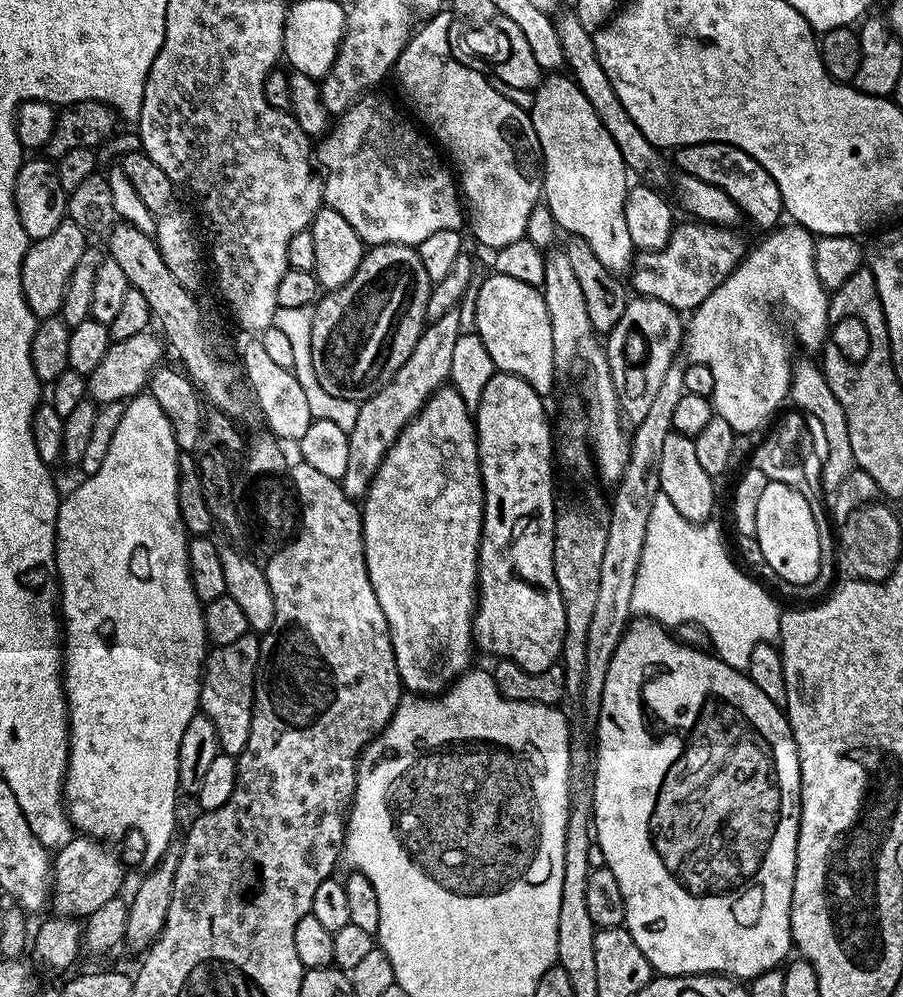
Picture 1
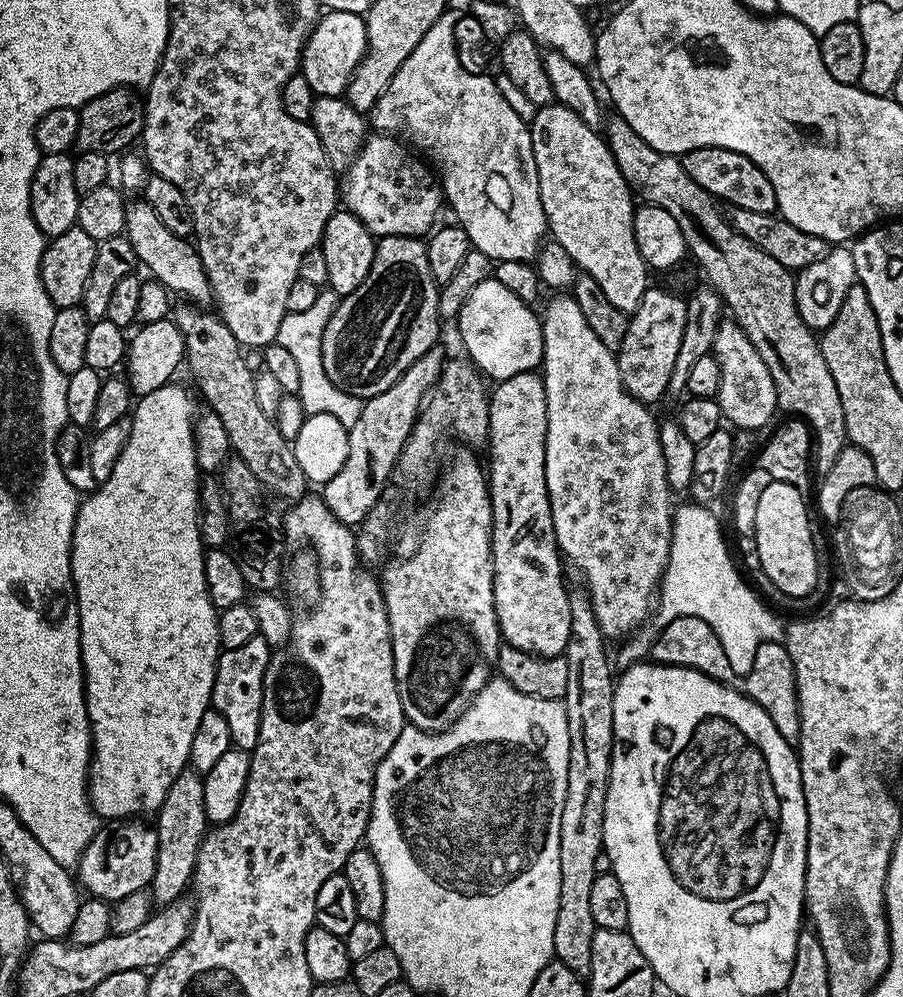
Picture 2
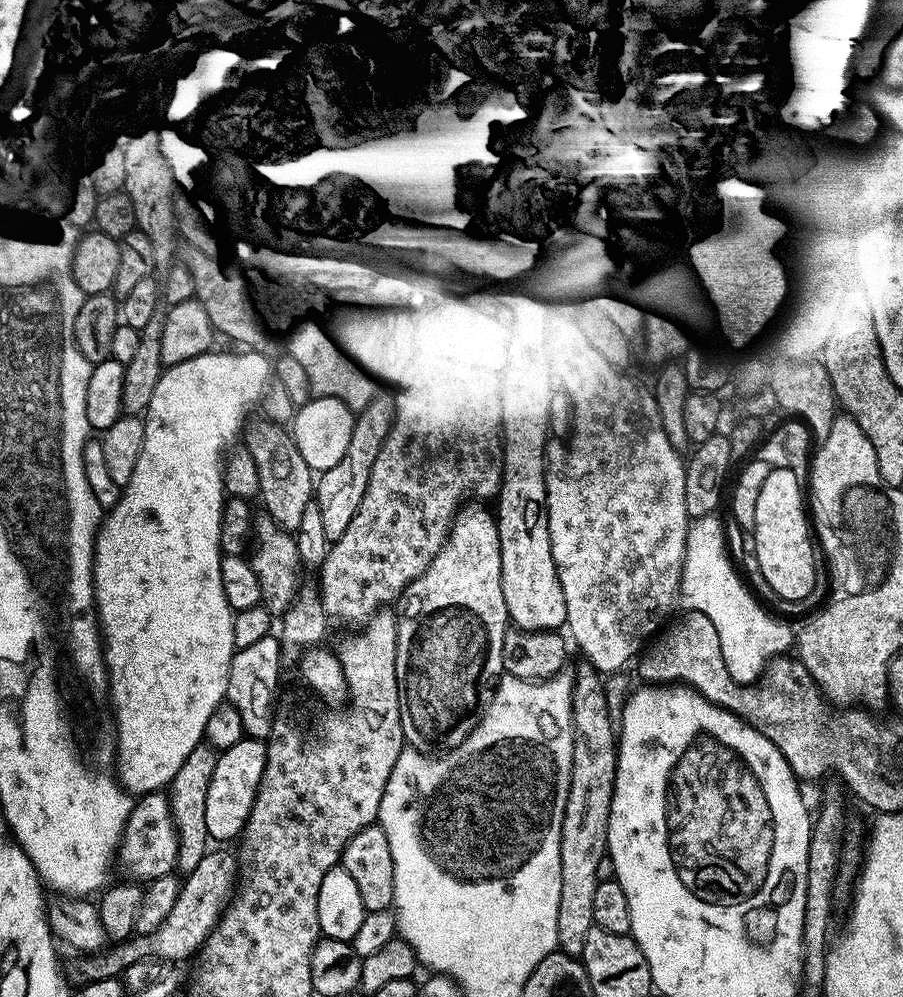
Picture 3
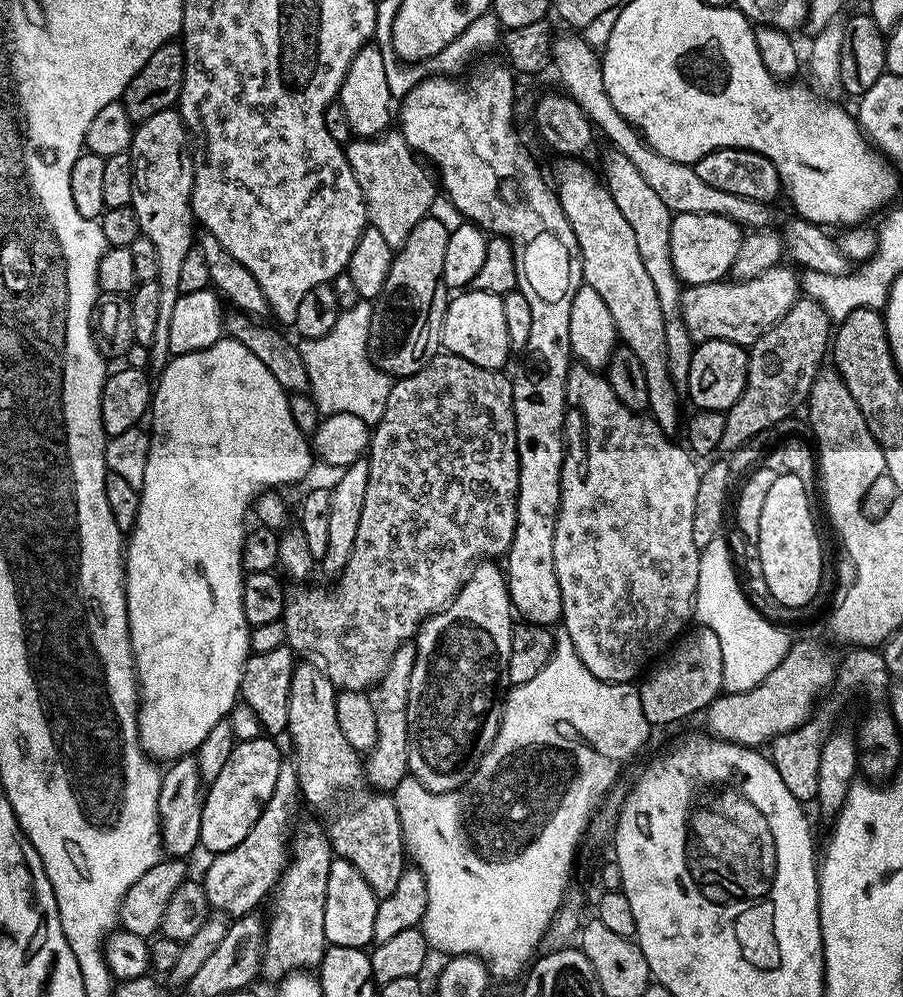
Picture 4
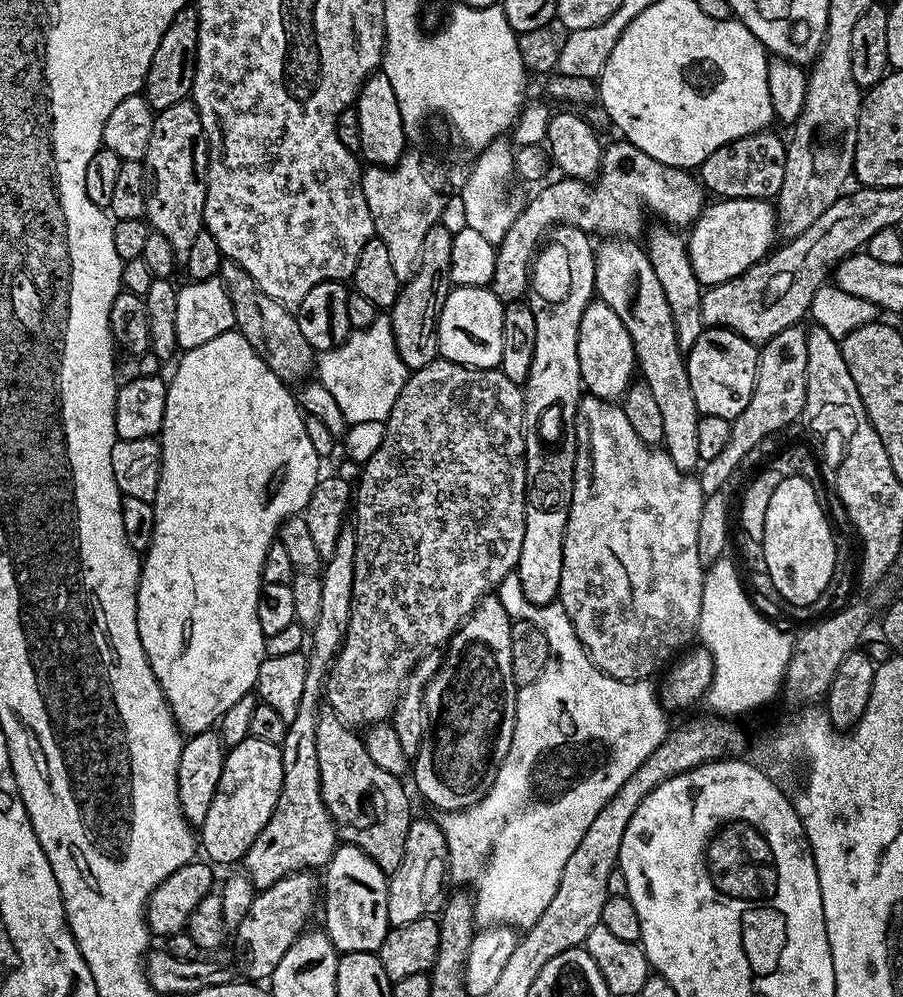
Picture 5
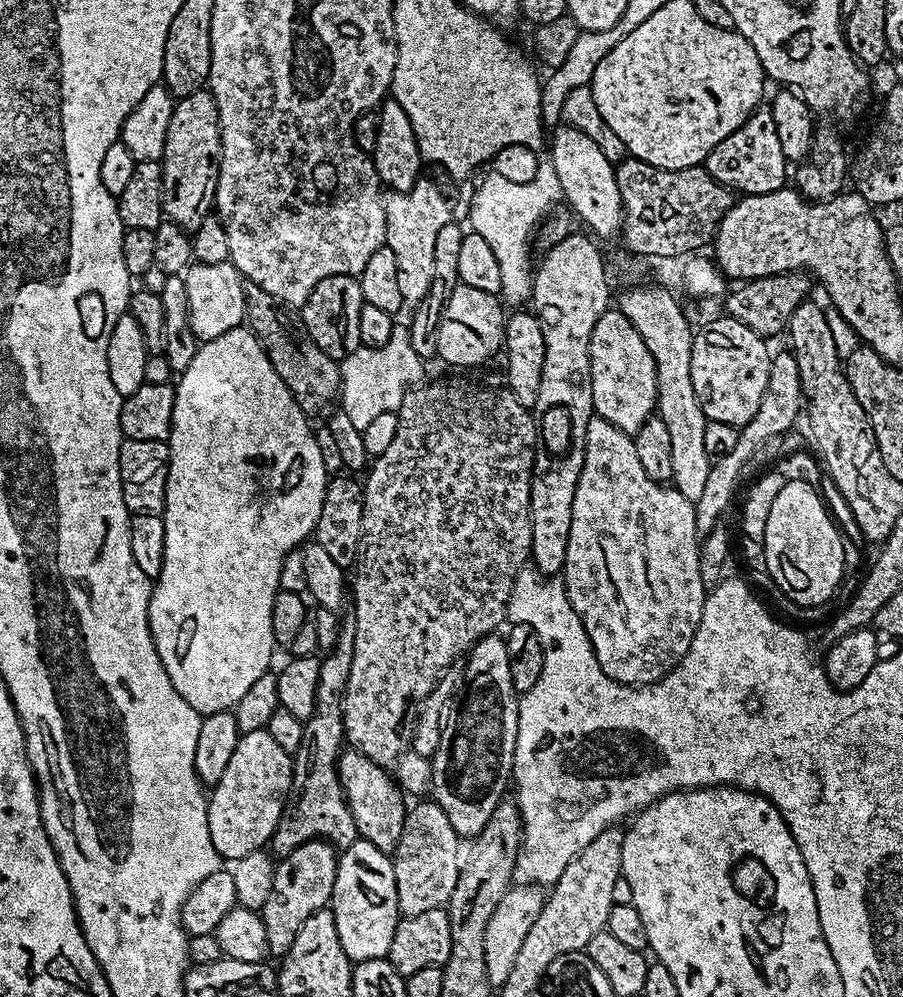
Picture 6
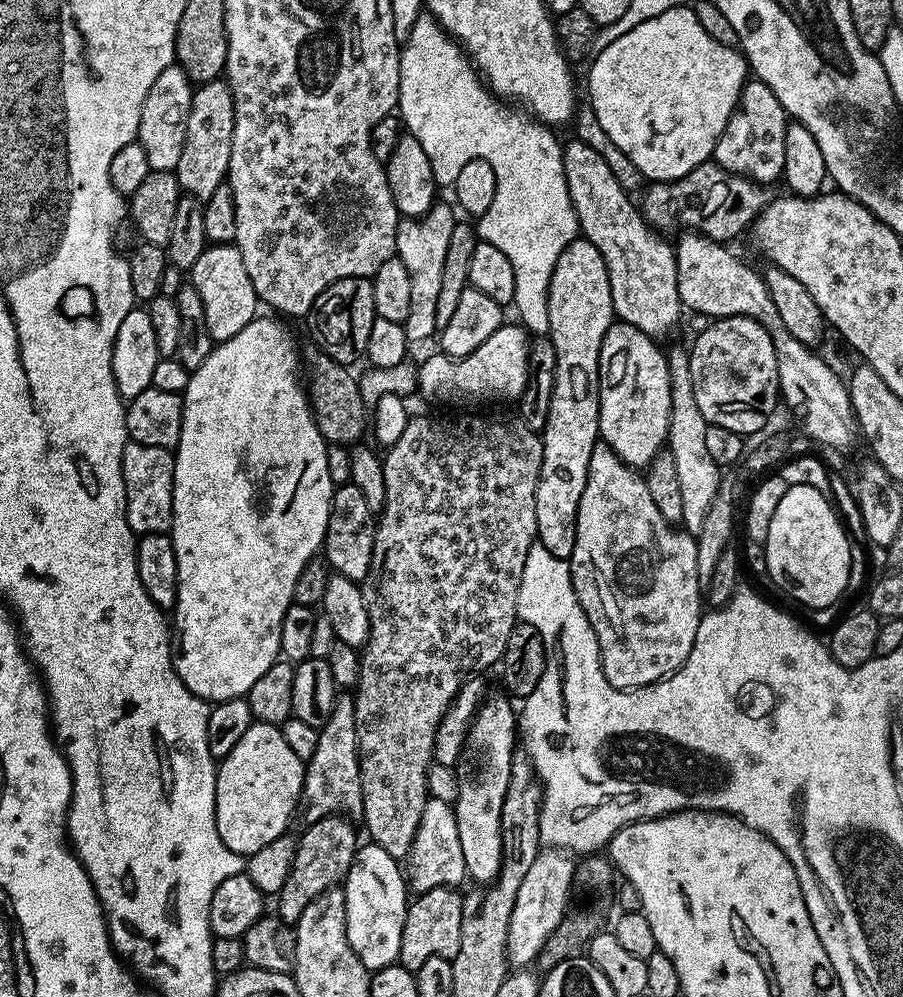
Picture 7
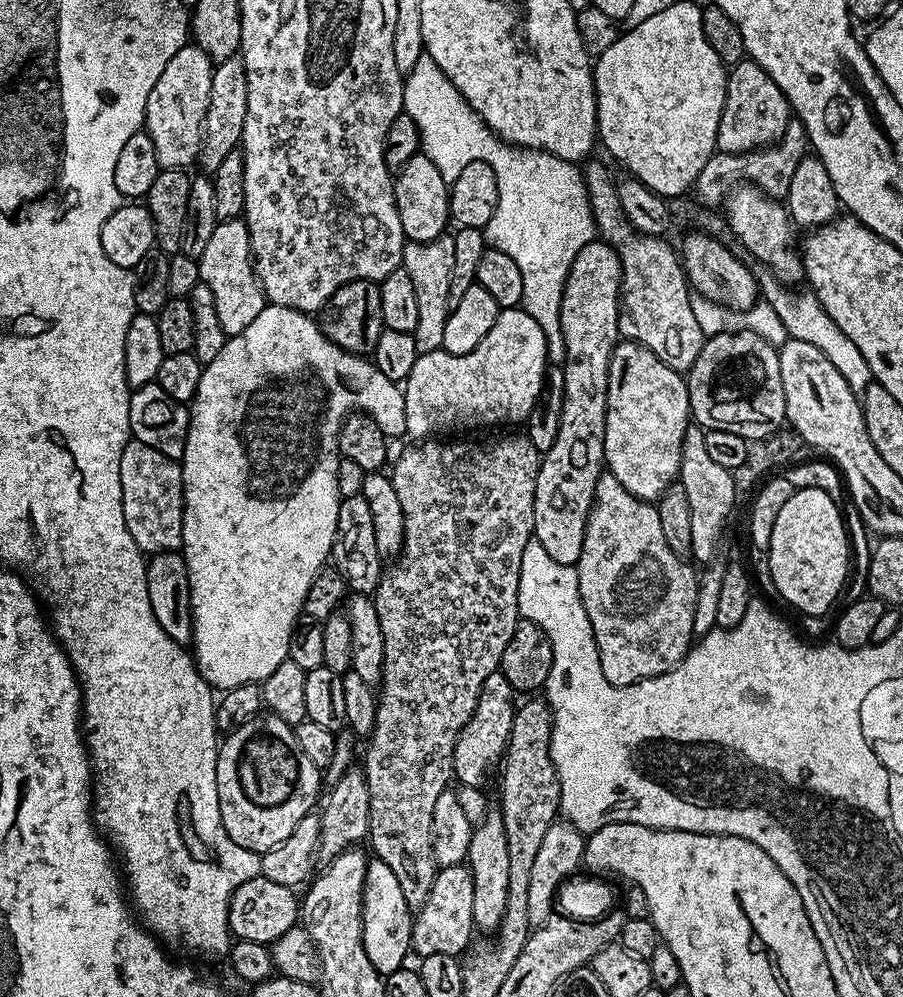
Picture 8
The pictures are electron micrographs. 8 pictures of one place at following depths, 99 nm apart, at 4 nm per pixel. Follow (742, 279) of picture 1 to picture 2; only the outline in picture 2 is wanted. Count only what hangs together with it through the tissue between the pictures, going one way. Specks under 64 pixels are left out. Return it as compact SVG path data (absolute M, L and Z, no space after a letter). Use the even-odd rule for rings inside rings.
M735 322L721 323L720 329L716 331L712 352L722 370L718 399L723 419L729 425L737 424L740 428L762 427L778 412L774 378L770 378L770 370L766 362L762 362L762 354L754 350L750 338Z

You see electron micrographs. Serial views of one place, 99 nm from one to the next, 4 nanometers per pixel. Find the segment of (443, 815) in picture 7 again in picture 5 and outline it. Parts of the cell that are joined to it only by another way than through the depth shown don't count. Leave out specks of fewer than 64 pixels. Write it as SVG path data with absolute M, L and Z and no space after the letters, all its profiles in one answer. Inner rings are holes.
M413 819L406 834L406 850L402 858L402 866L398 866L396 872L391 873L388 881L388 923L391 927L406 926L410 922L418 922L418 918L429 915L428 904L436 903L436 906L443 905L446 899L444 892L444 876L449 875L448 871L448 847L444 831L440 829L439 823L433 820ZM432 864L432 892L428 889L428 867Z

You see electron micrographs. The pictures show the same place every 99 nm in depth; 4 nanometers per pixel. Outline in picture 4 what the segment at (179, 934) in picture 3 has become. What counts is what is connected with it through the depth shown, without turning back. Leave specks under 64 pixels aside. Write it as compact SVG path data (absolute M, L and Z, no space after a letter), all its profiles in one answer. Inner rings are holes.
M269 806L254 822L250 834L234 846L234 850L215 853L204 872L202 883L209 909L216 908L228 918L246 916L257 911L260 903L269 899L270 893L280 881L284 865L290 859L290 829L293 827L292 812L288 808Z

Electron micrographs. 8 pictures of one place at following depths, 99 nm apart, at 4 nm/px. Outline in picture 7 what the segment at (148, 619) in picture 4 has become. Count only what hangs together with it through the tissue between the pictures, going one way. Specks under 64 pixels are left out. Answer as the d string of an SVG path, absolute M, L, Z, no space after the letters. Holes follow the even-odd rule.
M261 315L259 318L250 321L243 330L238 330L238 334L234 334L234 338L217 343L213 347L210 358L206 358L206 362L202 362L202 366L198 366L198 370L191 373L188 377L188 385L182 393L184 401L184 413L182 414L182 430L180 431L180 441L174 449L174 506L172 507L172 531L170 533L174 542L174 554L178 558L178 590L176 591L176 606L174 615L176 615L176 624L174 620L174 640L178 647L175 649L172 661L176 667L178 678L182 678L182 682L196 696L201 696L203 700L209 702L219 702L221 700L233 700L239 696L247 697L250 686L254 686L254 682L258 682L258 678L262 678L262 674L266 674L266 670L270 670L270 666L276 663L281 655L280 643L282 642L282 618L286 614L286 610L293 604L294 586L297 585L298 576L302 574L303 568L308 562L321 551L324 535L326 534L326 526L330 518L330 506L332 505L332 493L334 485L330 480L330 473L327 469L327 450L329 445L326 443L324 435L318 430L316 425L316 417L312 414L312 405L306 395L305 385L296 377L296 371L302 368L302 356L298 351L298 344L292 341L292 336L279 324L270 317Z

